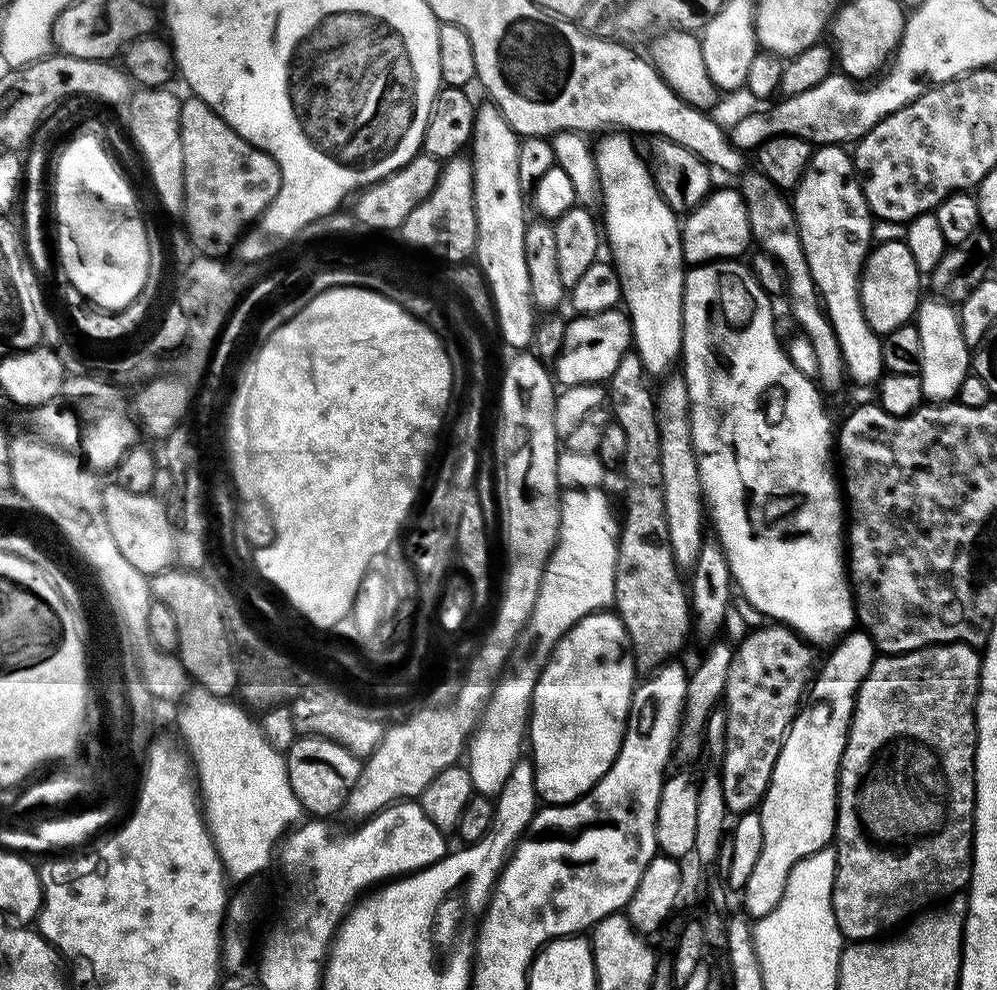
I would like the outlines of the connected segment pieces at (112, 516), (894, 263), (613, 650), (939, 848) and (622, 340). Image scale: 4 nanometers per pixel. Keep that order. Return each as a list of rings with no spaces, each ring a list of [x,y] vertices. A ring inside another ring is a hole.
[[[112,486],[104,492],[105,517],[110,522],[110,530],[130,566],[145,578],[153,578],[164,572],[174,560],[173,529],[170,520],[164,517],[160,508],[155,508],[147,499],[137,498],[124,492],[123,487]]]
[[[903,239],[888,240],[885,244],[879,244],[869,251],[868,259],[864,262],[864,271],[860,277],[860,304],[872,331],[886,334],[898,326],[909,323],[915,317],[922,300],[922,275],[916,268],[911,251]]]
[[[608,610],[593,612],[565,633],[541,670],[532,696],[530,759],[536,769],[536,795],[545,805],[570,804],[589,795],[620,753],[634,691],[634,661],[627,644],[628,635],[619,616]]]
[[[934,644],[916,652],[877,655],[860,684],[836,786],[836,877],[832,887],[832,909],[845,941],[875,941],[884,934],[879,932],[895,929],[909,918],[931,909],[937,902],[963,893],[972,879],[972,834],[976,831],[976,696],[980,692],[981,663],[981,653],[969,644]]]
[[[620,310],[596,312],[592,315],[577,315],[567,321],[565,341],[584,340],[581,344],[569,343],[554,361],[554,376],[561,385],[594,384],[612,379],[614,370],[629,351],[632,339],[632,321]]]

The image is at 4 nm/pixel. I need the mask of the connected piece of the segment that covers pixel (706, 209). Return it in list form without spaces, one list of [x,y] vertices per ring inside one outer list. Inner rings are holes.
[[[717,187],[708,199],[703,200],[692,212],[687,213],[683,221],[680,245],[689,265],[728,262],[733,258],[743,257],[740,255],[747,250],[748,244],[753,243],[747,210],[739,191],[735,187],[719,188]]]

